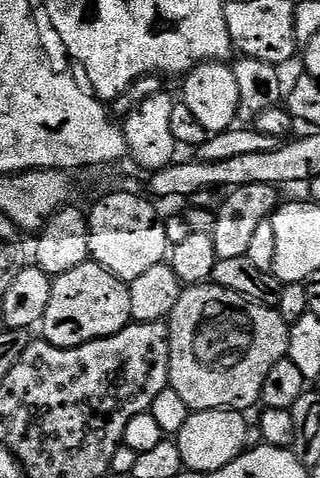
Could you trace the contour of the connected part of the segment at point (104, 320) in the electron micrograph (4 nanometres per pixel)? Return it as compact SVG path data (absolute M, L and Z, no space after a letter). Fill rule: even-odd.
M88 262L73 266L73 270L52 279L49 307L43 315L41 336L58 348L76 348L117 334L130 323L128 285L100 264Z

